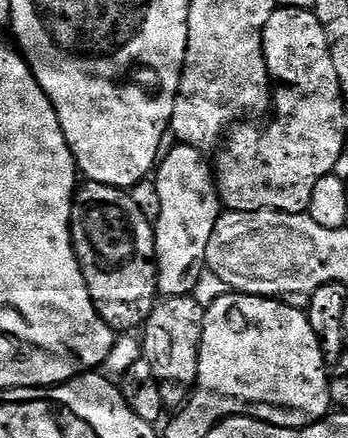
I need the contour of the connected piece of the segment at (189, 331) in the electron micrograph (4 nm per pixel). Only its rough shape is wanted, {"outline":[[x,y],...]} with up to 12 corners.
{"outline":[[157,301],[142,354],[179,411],[195,387],[205,309]]}

